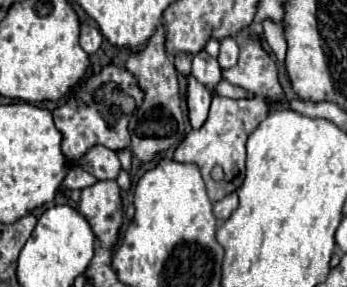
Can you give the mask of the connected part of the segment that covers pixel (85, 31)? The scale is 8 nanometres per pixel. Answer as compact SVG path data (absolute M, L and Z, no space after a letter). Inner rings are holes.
M82 25L80 27L80 47L88 55L92 55L92 53L96 53L100 49L100 45L102 45L100 31L96 27L92 27L92 25Z

